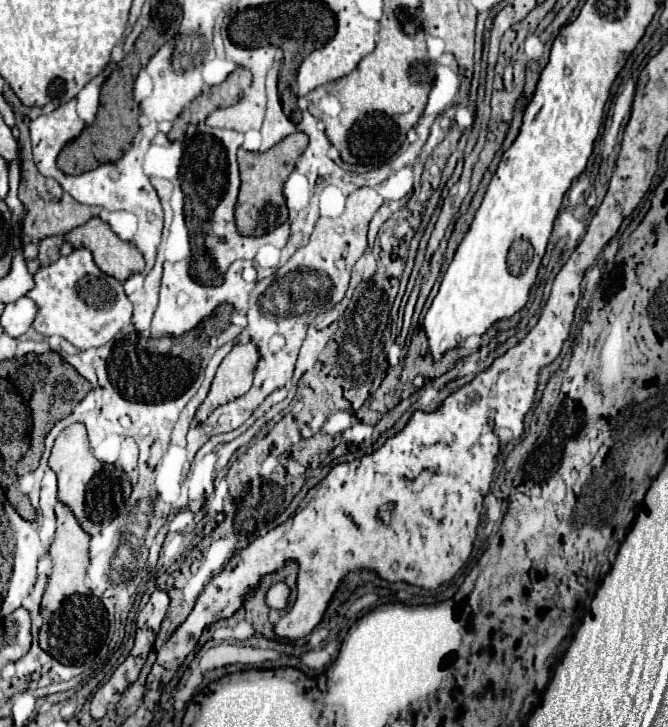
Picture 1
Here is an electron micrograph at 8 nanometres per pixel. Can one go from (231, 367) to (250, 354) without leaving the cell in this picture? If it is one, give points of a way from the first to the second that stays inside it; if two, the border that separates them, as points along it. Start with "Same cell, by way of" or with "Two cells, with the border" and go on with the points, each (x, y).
Same cell, by way of (241, 362)

